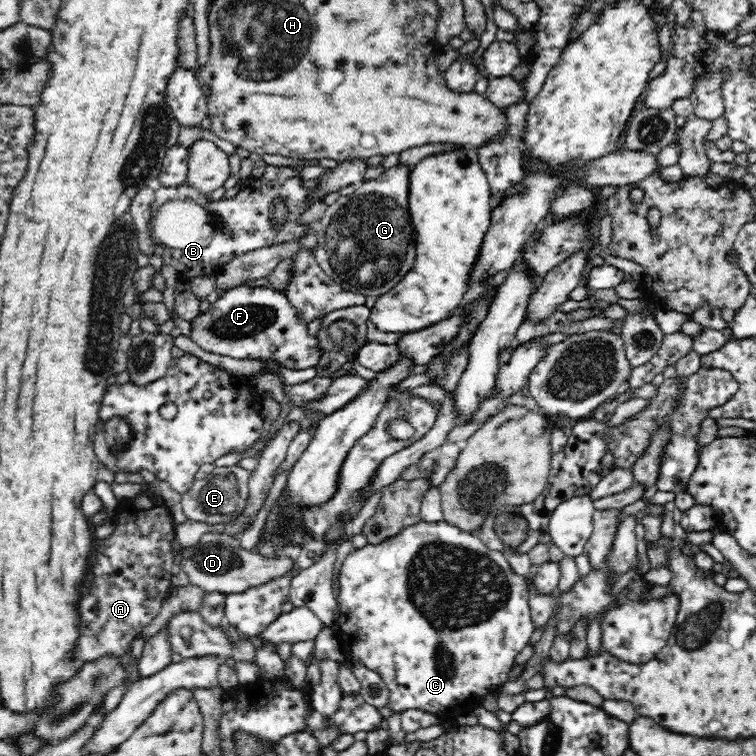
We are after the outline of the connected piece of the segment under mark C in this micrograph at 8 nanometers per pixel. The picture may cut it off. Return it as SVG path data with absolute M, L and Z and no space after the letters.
M444 519L440 522L420 521L404 528L402 532L384 539L379 545L366 545L353 548L346 556L338 576L338 616L334 624L334 634L341 644L356 659L360 659L366 668L374 670L382 678L390 692L388 707L395 712L404 710L422 710L444 719L453 720L458 714L470 712L480 704L491 691L509 680L509 673L514 665L514 658L526 648L532 632L536 629L531 619L529 607L528 585L532 582L532 574L520 576L516 574L502 551L490 550L471 532L466 532L456 525L448 524Z

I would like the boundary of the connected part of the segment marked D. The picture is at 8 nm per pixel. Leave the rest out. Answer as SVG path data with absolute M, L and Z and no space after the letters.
M213 531L203 534L196 544L183 547L181 561L183 571L188 575L191 585L205 592L218 591L225 595L241 593L249 588L278 579L289 573L293 569L293 564L291 557L266 558L244 549L240 545L240 538Z

